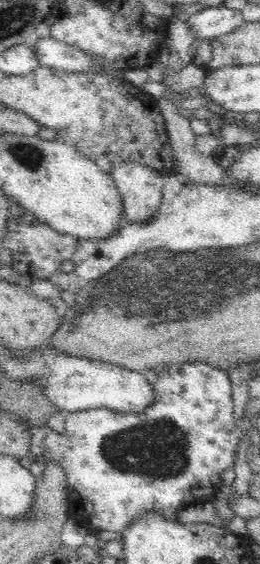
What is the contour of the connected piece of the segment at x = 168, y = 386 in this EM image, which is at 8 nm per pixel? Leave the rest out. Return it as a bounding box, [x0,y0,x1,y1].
[30,363,241,532]

